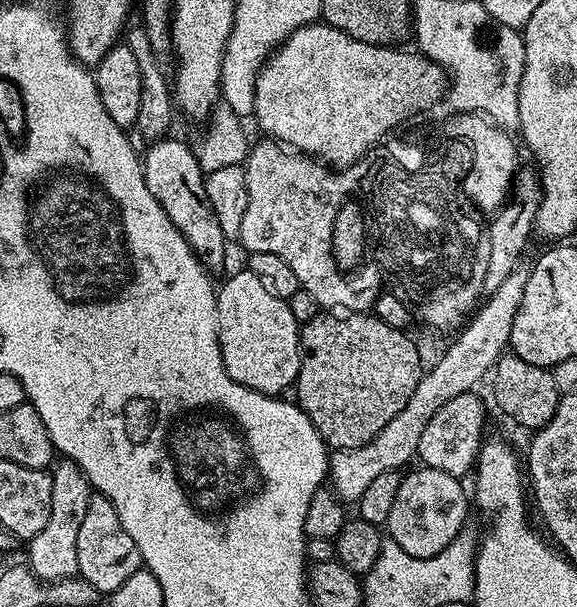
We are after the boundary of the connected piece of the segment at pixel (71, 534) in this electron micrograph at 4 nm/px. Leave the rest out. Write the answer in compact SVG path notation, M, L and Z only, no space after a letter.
M70 461L59 462L54 464L50 472L53 501L49 501L49 521L45 529L41 529L41 533L37 533L37 537L33 537L26 544L26 562L32 573L45 584L56 583L60 579L70 579L79 575L77 533L81 530L83 518L89 509L89 501L93 494L90 481L77 464Z

